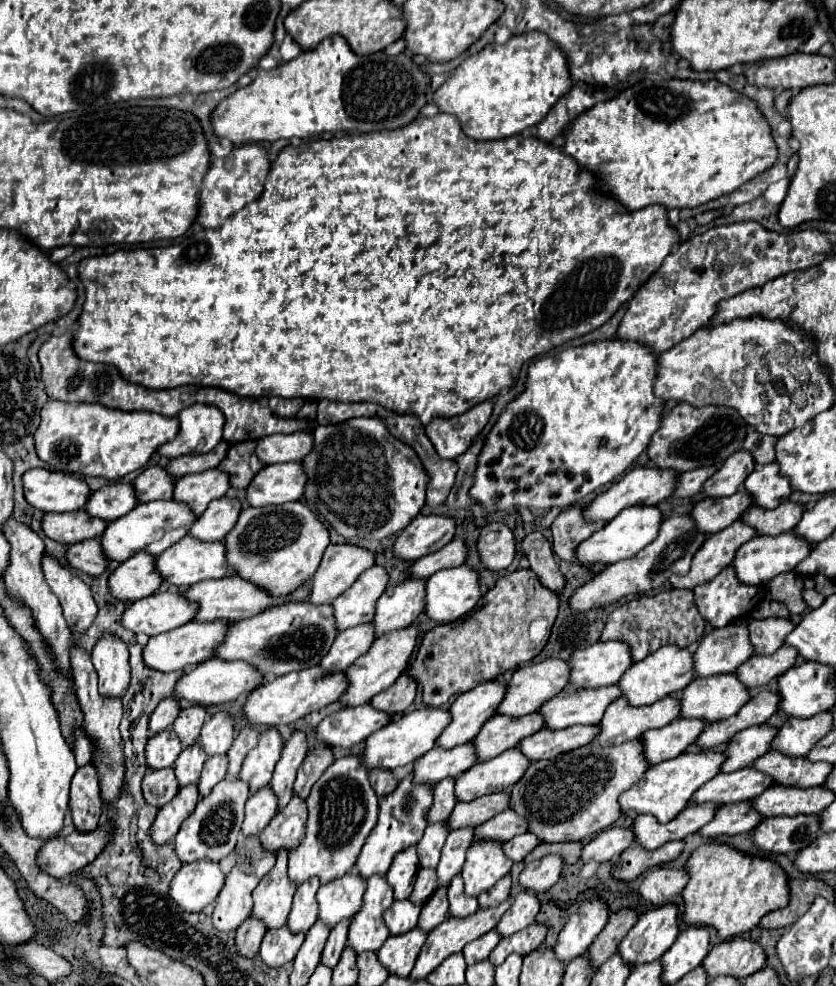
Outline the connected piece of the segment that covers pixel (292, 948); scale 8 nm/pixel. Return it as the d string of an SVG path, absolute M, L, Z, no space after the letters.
M287 925L279 931L267 931L259 955L269 967L283 967L295 959L297 949L303 945L303 939L305 935L293 935Z

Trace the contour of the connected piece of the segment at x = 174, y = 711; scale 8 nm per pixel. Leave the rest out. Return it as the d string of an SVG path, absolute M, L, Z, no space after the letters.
M175 697L163 699L163 701L157 705L157 709L153 711L153 715L151 715L151 721L149 721L149 731L151 731L151 735L155 735L155 733L159 733L159 731L163 731L163 729L167 729L167 727L171 727L173 721L177 719L179 711L181 711L181 707L179 707L179 701L177 701Z

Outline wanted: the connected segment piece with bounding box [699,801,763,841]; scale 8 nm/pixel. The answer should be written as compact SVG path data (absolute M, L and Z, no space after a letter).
M741 801L741 803L729 803L729 805L721 805L713 817L713 821L709 821L705 827L699 829L699 833L713 841L723 837L723 835L737 835L737 833L747 833L753 831L753 827L757 827L757 823L763 817L757 815L757 811L753 811L753 803L751 801Z

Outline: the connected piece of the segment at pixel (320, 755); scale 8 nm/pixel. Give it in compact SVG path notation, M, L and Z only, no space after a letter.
M319 745L315 747L313 751L307 753L305 761L301 763L299 771L297 771L297 781L293 785L295 793L301 797L301 799L307 799L313 783L321 777L321 773L335 761L335 755L331 751L331 747L327 745Z

